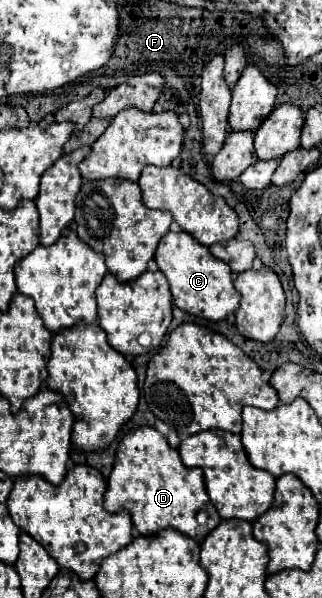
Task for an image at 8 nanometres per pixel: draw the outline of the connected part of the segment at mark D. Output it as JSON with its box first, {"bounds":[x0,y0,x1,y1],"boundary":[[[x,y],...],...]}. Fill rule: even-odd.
{"bounds":[104,426,222,542],"boundary":[[[152,426],[134,428],[120,440],[108,478],[108,488],[104,492],[104,508],[110,512],[126,508],[132,514],[134,528],[144,536],[156,534],[162,528],[176,528],[198,542],[202,542],[204,536],[222,520],[210,504],[202,470],[184,466],[178,450],[172,448],[168,438]],[[200,508],[208,510],[210,520],[206,526],[196,522],[196,512]]]}

